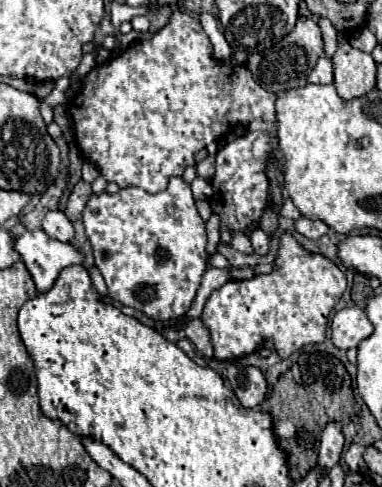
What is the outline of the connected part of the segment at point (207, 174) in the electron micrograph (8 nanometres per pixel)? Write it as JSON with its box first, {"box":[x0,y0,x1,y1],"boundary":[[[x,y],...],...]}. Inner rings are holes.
{"box":[197,157,215,181],"boundary":[[[205,157],[201,163],[197,163],[197,175],[209,181],[215,175],[215,159],[213,157]]]}

